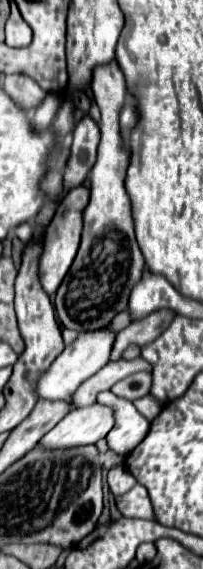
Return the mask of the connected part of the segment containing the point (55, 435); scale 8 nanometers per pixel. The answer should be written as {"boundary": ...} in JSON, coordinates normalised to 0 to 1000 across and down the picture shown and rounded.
{"boundary":[[[468,707],[419,717],[360,717],[261,756],[241,756],[202,770],[202,780],[222,787],[350,787],[468,780],[478,773],[537,763],[557,745],[567,735],[537,714]]]}

